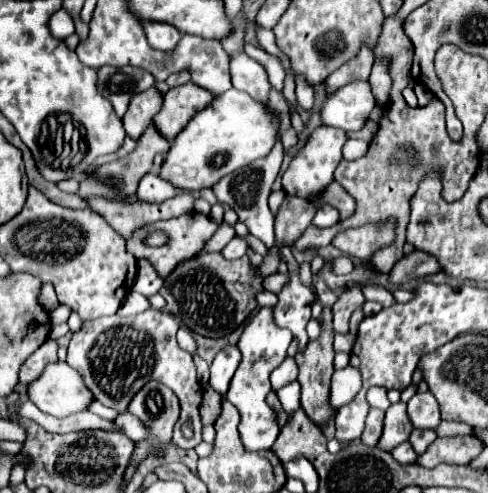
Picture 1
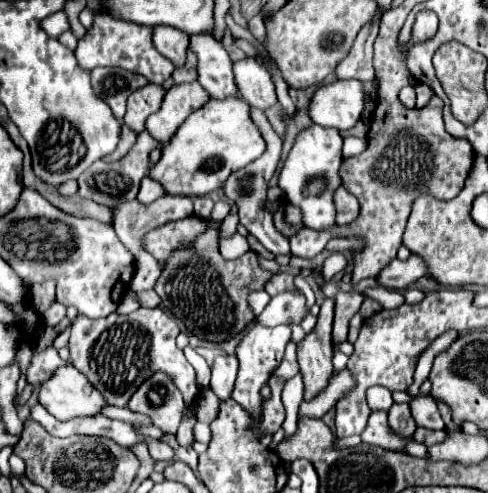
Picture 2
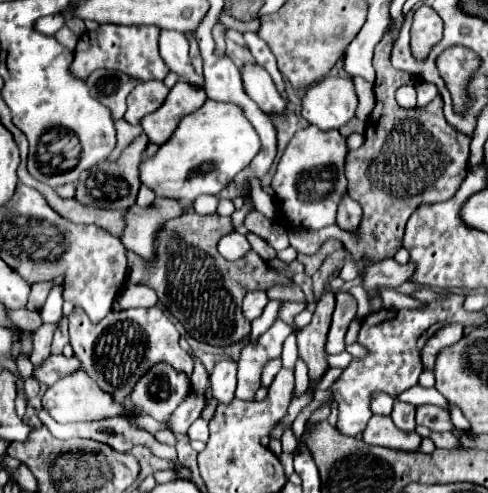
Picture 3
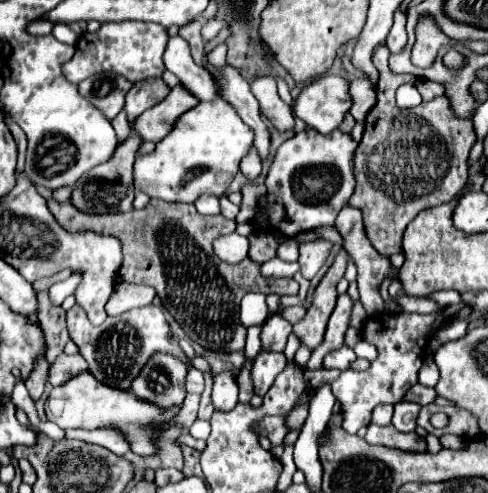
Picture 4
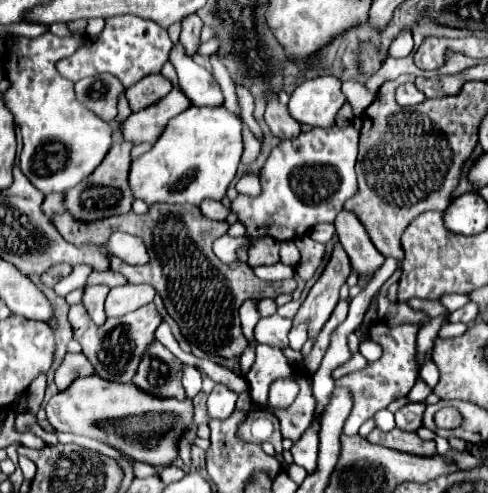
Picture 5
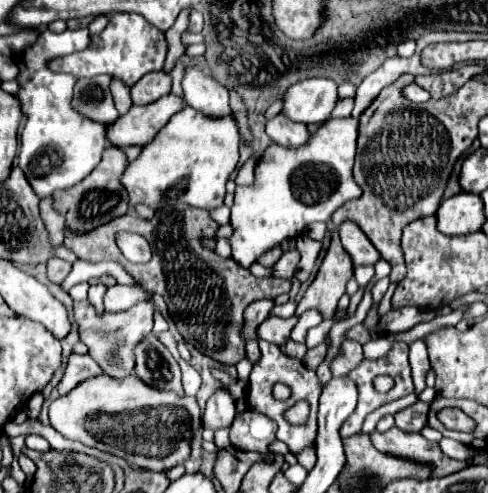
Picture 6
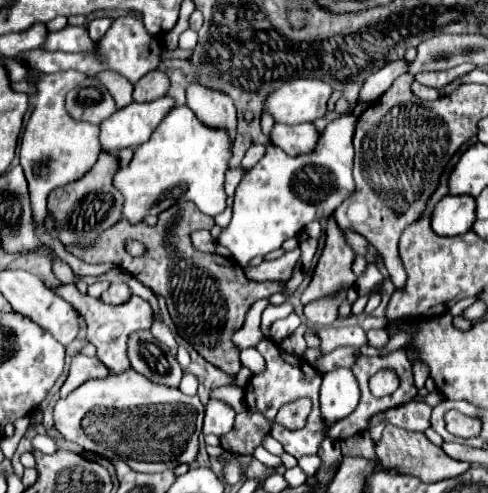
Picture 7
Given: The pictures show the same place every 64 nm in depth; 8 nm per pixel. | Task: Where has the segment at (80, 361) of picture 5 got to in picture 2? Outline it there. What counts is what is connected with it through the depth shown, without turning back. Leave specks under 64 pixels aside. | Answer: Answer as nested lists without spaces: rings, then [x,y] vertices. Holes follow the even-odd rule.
[[[48,346],[32,356],[30,366],[26,368],[26,382],[38,386],[44,380],[48,380],[58,366],[64,366],[64,360],[58,356],[54,346]]]

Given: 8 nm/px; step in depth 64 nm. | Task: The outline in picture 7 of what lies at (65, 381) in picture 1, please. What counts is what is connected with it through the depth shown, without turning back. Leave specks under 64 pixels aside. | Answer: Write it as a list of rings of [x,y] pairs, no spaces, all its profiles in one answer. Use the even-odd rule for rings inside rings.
[[[134,370],[88,380],[66,398],[60,398],[54,406],[54,428],[66,440],[108,458],[122,458],[130,468],[140,472],[162,472],[166,468],[176,468],[178,464],[190,464],[198,454],[202,420],[204,406],[200,404],[198,396],[186,396],[178,388],[154,384],[148,378],[136,374]]]

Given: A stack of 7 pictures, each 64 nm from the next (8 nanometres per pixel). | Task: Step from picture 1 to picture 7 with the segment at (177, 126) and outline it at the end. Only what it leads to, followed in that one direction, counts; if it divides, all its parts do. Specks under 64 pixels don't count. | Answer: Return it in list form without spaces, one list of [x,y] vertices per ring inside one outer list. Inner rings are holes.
[[[170,96],[158,98],[154,102],[138,104],[118,110],[114,116],[100,124],[100,142],[104,150],[118,152],[122,148],[138,148],[144,144],[162,118],[174,108],[176,100]]]

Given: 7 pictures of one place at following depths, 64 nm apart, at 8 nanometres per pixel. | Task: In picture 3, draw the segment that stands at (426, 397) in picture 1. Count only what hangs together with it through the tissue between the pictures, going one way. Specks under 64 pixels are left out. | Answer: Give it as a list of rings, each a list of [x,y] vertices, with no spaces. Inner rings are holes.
[[[422,404],[416,406],[416,424],[426,426],[434,432],[448,432],[452,430],[452,420],[450,414],[438,406],[432,404]]]

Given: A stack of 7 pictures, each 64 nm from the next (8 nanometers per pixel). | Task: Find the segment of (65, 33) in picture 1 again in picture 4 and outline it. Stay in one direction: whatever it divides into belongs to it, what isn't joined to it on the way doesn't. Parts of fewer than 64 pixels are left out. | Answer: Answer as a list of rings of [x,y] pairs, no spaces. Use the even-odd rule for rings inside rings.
[[[42,18],[28,24],[28,32],[30,32],[30,34],[36,34],[36,36],[38,36],[38,34],[50,34],[52,28],[54,28],[54,22],[42,20]]]

